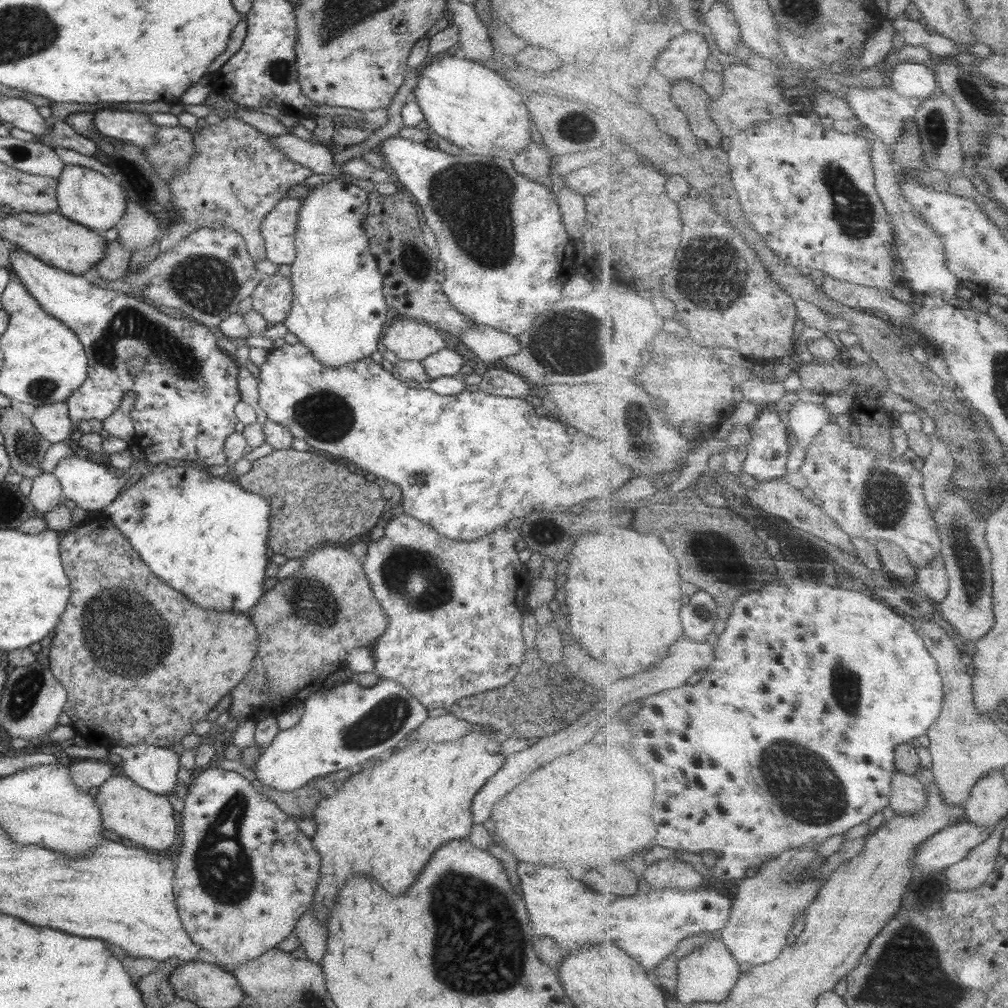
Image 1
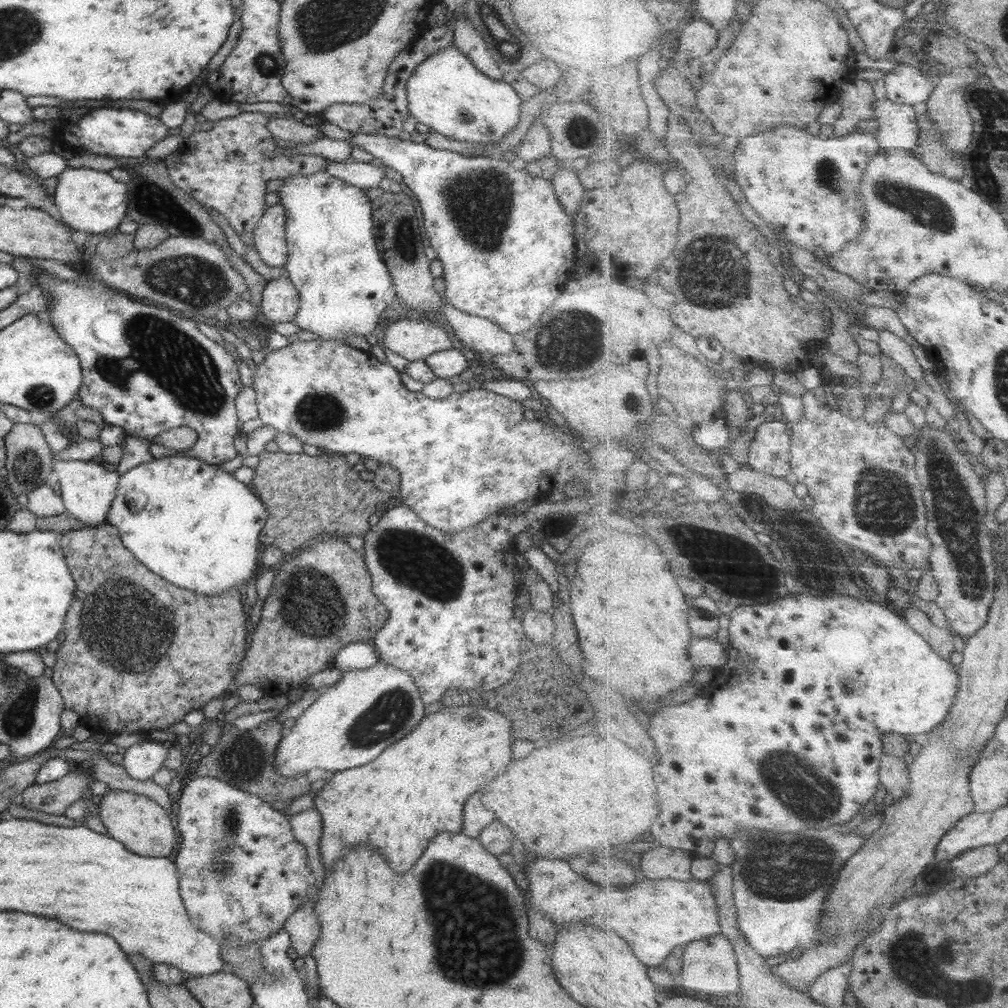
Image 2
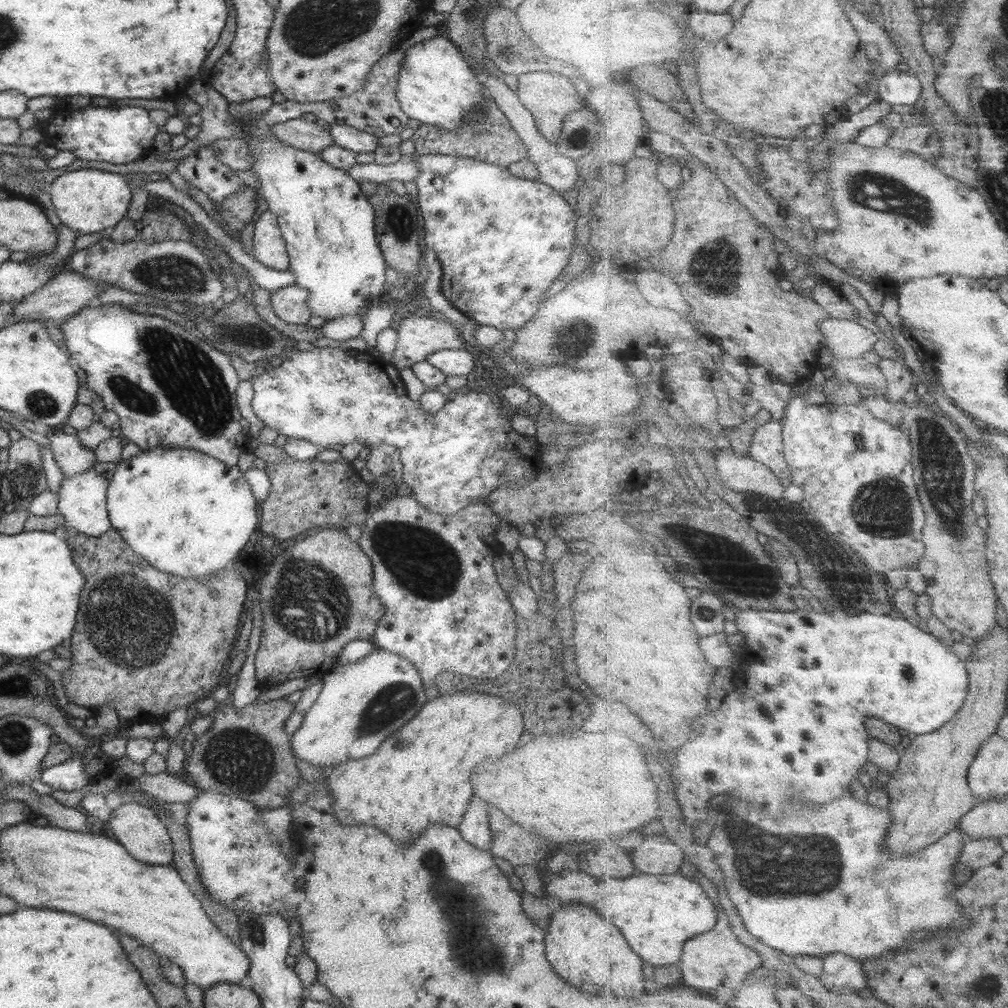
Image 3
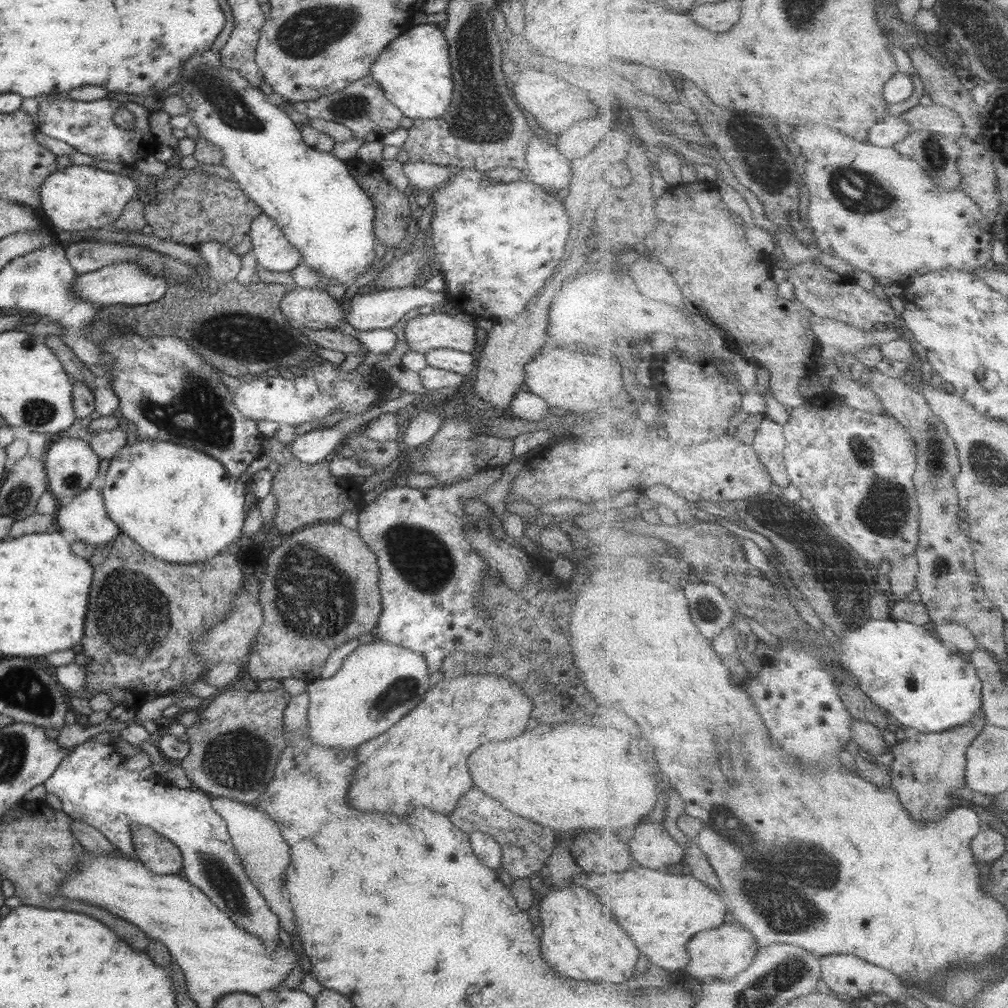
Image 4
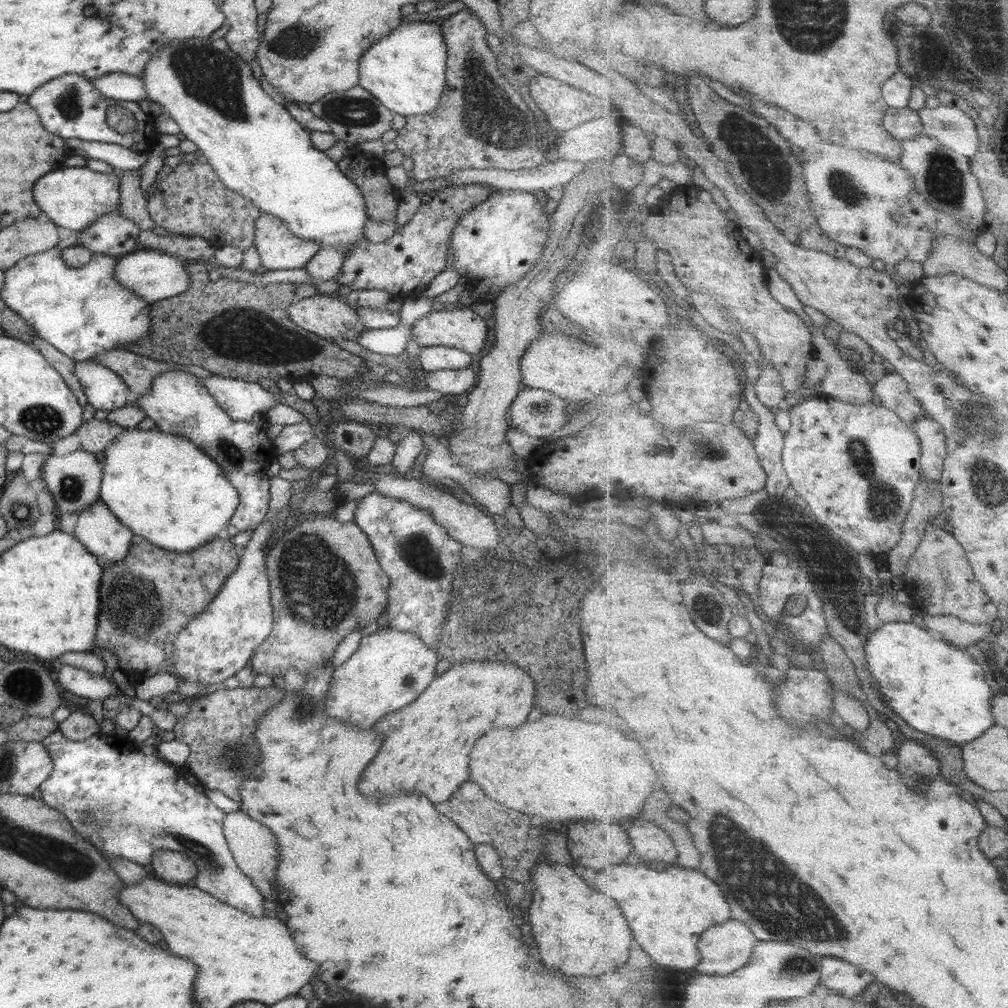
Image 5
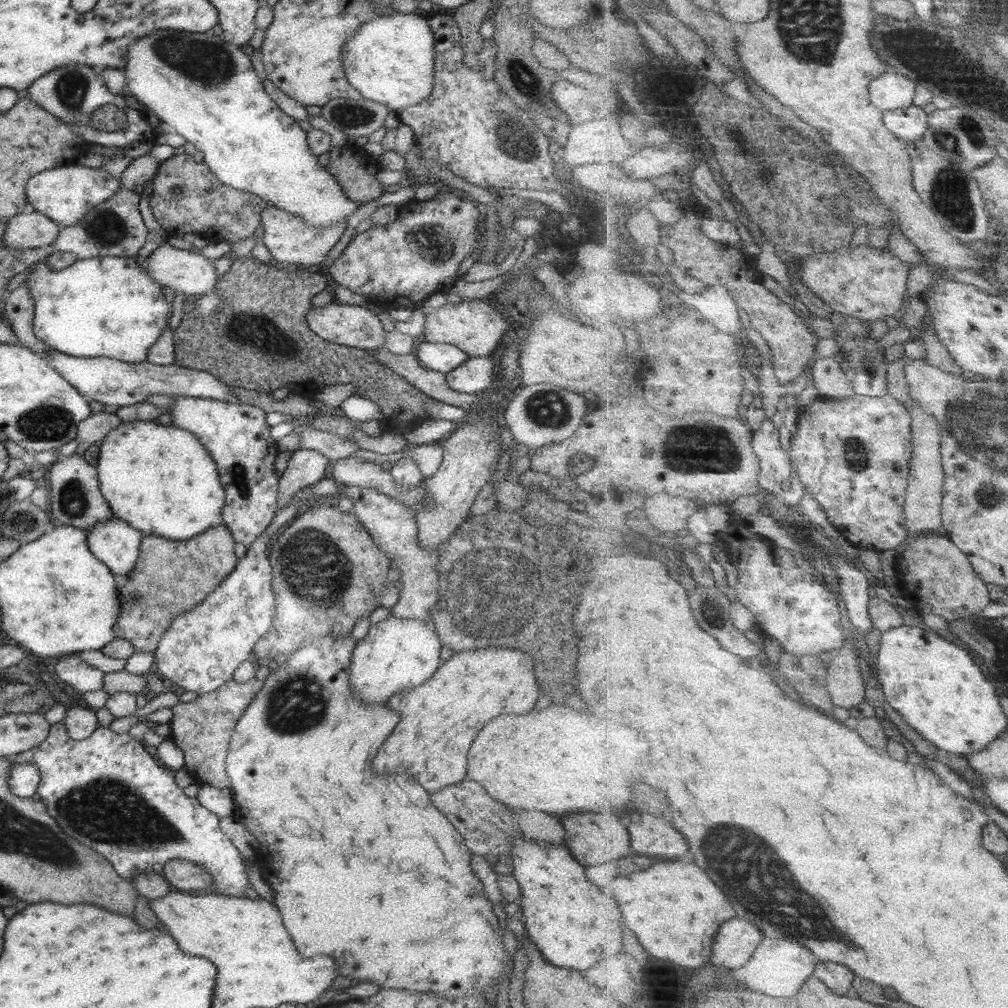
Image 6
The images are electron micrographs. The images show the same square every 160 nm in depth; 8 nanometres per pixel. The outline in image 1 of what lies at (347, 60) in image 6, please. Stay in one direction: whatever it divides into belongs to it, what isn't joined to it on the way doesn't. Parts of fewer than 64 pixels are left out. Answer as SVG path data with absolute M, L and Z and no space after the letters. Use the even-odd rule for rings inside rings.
M460 55L444 56L420 70L418 81L413 89L414 101L421 109L423 118L428 124L428 131L434 132L443 140L461 148L462 152L481 156L500 157L503 154L514 154L532 144L529 135L532 126L525 103L512 87L505 84L493 69L465 59Z

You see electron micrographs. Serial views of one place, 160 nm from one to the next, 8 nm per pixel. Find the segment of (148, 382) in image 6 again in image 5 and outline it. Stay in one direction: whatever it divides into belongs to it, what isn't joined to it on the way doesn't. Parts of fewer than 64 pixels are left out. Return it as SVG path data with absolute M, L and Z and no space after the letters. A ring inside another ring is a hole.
M88 359L75 363L74 375L80 380L87 402L95 410L108 413L124 405L128 387L108 368ZM200 376L200 379L217 406L234 421L249 421L255 414L265 414L279 398L277 393L266 391L255 382L225 380L217 376Z

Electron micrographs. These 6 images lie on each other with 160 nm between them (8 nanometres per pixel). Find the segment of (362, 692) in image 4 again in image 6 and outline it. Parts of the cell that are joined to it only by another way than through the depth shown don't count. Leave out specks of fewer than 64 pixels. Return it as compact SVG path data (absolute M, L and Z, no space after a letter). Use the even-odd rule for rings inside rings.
M389 615L371 624L366 635L355 642L348 670L351 693L363 705L383 704L401 690L415 688L429 680L440 666L439 650L441 644L432 625Z

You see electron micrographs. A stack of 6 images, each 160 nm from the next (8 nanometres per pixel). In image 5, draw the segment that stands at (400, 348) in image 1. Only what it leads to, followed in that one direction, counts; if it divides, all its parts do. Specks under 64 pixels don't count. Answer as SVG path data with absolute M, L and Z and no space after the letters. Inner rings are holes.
M457 303L452 307L438 307L423 317L419 317L410 328L413 341L421 346L445 346L456 348L470 355L475 355L485 342L487 326L485 320L473 313L469 306Z

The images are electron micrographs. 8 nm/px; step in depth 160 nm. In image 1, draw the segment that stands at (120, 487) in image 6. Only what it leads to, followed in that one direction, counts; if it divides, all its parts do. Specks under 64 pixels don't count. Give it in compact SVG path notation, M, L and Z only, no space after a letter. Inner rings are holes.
M166 466L162 470L155 468L151 473L145 473L140 476L139 480L128 487L126 490L119 492L119 494L101 509L101 512L111 520L114 527L125 535L129 544L141 556L141 560L149 566L149 570L163 580L169 588L173 588L175 592L181 592L187 600L191 600L195 606L203 608L203 610L216 610L217 612L227 612L231 606L231 612L245 613L251 607L257 604L263 593L263 580L265 580L265 566L267 560L270 559L271 552L268 548L267 537L269 530L270 519L270 505L268 502L261 498L258 494L247 492L237 485L231 477L220 478L209 475L205 471L198 468L188 467L183 468L177 466L170 468Z

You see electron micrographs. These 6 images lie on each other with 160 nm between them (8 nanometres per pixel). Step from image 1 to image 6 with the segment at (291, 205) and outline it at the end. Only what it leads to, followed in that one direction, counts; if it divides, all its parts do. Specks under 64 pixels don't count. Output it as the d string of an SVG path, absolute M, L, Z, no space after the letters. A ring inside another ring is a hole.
M267 205L261 212L261 222L263 225L262 242L271 255L271 262L277 266L283 267L288 264L299 265L300 267L309 267L319 265L326 259L326 254L339 237L346 230L347 220L339 221L335 225L323 228L309 228L299 217L295 217L281 208L275 208Z

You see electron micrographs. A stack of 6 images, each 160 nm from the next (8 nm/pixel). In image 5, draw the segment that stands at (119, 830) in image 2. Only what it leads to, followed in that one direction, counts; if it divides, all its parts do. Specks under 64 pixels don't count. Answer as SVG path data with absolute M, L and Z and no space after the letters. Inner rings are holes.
M155 849L149 866L162 881L170 885L193 885L197 876L196 865L186 855L167 849Z

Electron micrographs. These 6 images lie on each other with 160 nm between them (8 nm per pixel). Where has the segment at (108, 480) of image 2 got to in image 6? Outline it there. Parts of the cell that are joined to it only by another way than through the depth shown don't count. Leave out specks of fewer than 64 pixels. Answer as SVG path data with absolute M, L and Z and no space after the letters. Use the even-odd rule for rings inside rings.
M107 517L85 531L89 552L112 573L127 576L137 560L143 534L115 517Z

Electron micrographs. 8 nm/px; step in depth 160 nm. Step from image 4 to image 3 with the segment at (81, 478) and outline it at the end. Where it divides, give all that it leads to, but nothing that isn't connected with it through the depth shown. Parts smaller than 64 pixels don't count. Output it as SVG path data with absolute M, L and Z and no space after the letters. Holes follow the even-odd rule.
M49 432L48 444L55 464L63 477L89 471L94 464L94 451L80 445L75 435Z

